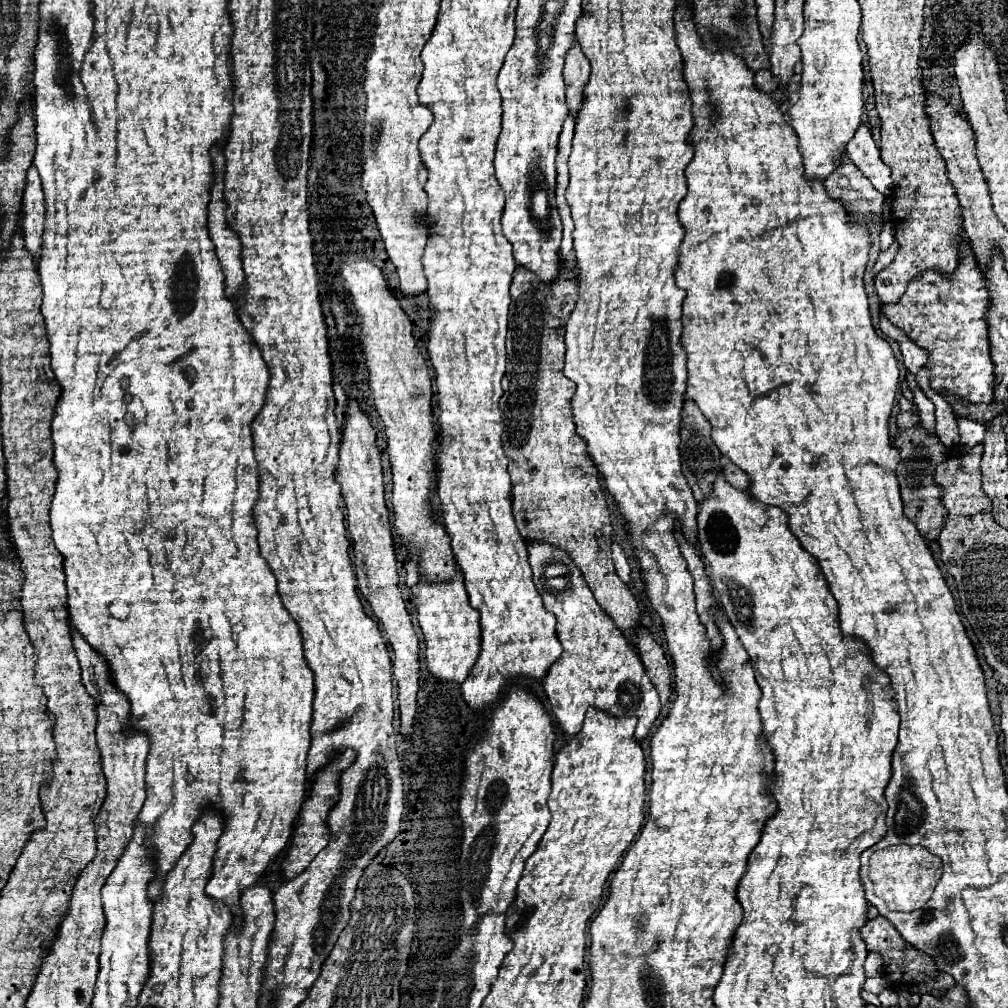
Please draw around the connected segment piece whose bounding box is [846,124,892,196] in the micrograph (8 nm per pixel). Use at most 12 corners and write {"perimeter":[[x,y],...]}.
{"perimeter":[[862,124],[846,146],[850,160],[888,196],[890,168]]}

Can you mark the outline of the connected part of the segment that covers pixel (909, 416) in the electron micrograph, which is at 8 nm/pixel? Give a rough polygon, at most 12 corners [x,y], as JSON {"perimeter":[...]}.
{"perimeter":[[900,412],[896,424],[912,428],[920,422],[914,412]]}

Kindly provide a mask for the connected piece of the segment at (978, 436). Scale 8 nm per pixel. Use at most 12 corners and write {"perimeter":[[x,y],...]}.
{"perimeter":[[958,418],[960,454],[980,444],[984,424]]}

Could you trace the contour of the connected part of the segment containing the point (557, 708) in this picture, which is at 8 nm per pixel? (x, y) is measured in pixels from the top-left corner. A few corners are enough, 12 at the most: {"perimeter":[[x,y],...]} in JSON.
{"perimeter":[[526,544],[564,648],[544,678],[578,734],[590,706],[640,718],[660,698],[636,646],[562,548]]}

